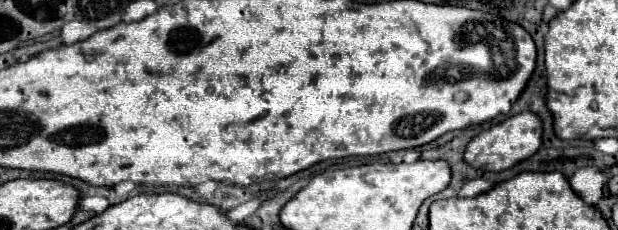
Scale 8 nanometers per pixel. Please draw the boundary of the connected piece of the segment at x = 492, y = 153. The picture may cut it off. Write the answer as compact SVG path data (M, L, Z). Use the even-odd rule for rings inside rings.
M520 112L516 116L506 118L504 122L496 124L494 128L484 130L476 138L472 138L466 146L464 158L474 168L482 168L482 170L490 170L490 172L502 172L502 170L508 170L514 164L534 156L542 146L542 134L544 134L542 118L534 112Z

